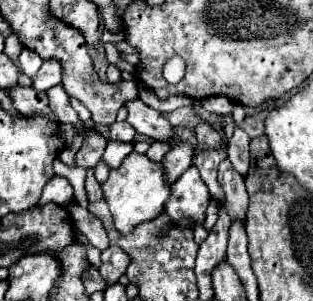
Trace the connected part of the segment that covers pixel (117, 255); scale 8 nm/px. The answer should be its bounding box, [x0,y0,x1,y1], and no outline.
[99,247,131,285]

